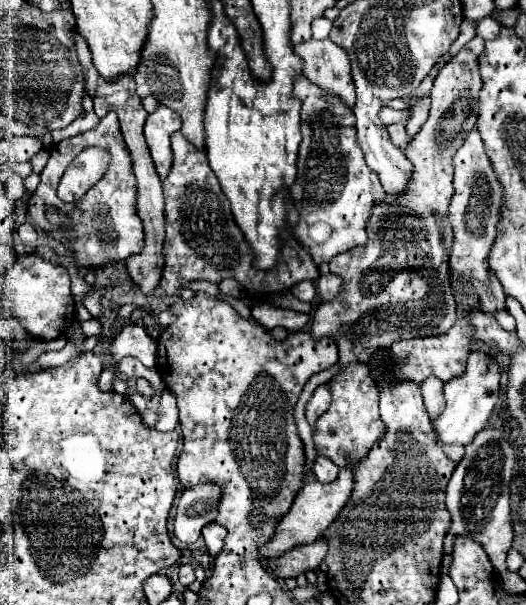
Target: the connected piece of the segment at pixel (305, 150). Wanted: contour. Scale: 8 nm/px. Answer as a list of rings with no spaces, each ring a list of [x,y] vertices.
[[[305,76],[295,78],[293,96],[303,102],[301,106],[301,144],[297,154],[297,176],[293,186],[287,188],[287,198],[293,202],[293,208],[299,212],[299,220],[291,224],[293,236],[307,248],[315,264],[329,262],[333,256],[347,252],[357,246],[365,246],[367,242],[367,218],[371,214],[371,208],[375,202],[383,202],[385,190],[379,186],[379,178],[375,178],[375,172],[369,170],[365,164],[365,154],[357,142],[357,130],[355,130],[355,114],[343,102],[339,102],[333,94],[327,94],[319,90],[313,82],[309,82]]]

